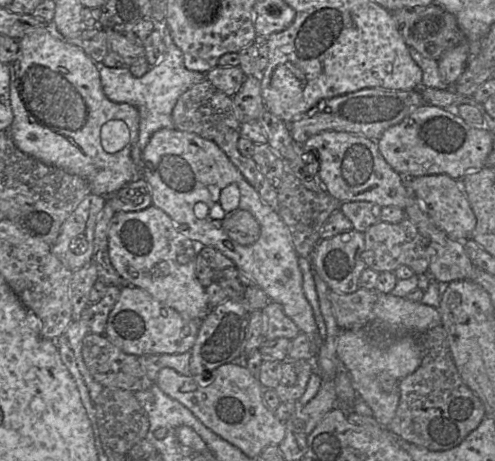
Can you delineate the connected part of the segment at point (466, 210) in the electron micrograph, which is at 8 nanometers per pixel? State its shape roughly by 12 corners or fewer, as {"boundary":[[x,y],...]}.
{"boundary":[[417,176],[408,188],[450,238],[471,238],[477,219],[461,180]]}

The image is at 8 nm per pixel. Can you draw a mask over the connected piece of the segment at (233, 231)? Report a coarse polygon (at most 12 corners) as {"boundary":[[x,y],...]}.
{"boundary":[[246,210],[227,213],[222,227],[232,241],[253,244],[257,220]]}

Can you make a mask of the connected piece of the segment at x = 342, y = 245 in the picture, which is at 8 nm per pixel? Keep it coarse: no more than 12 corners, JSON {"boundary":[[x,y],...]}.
{"boundary":[[363,232],[318,242],[310,262],[330,290],[360,288]]}

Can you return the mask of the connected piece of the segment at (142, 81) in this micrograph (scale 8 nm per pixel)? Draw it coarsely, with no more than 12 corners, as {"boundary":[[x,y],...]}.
{"boundary":[[165,24],[161,62],[142,77],[96,63],[106,97],[139,111],[138,146],[174,128],[178,98],[206,74],[188,70]]}

